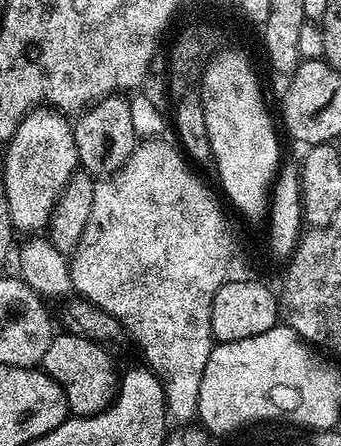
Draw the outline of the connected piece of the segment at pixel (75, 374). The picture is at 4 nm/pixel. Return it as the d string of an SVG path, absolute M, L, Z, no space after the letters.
M69 330L55 335L48 346L40 365L64 390L66 401L75 417L95 416L114 403L120 387L119 369L114 369L114 360L105 352L103 345L96 340L87 340L77 332Z

